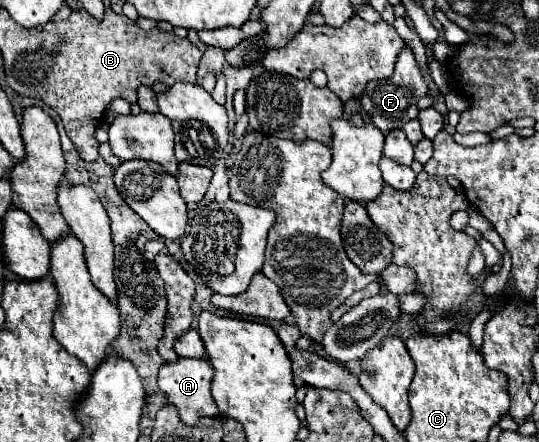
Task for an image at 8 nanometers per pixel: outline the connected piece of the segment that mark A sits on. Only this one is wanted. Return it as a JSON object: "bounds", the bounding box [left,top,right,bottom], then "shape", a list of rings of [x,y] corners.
{"bounds":[159,359,219,425],"shape":[[[177,359],[175,363],[165,363],[159,369],[159,389],[167,395],[169,403],[173,403],[187,425],[197,425],[203,417],[219,415],[219,409],[211,397],[211,379],[213,379],[213,365],[209,359]]]}

